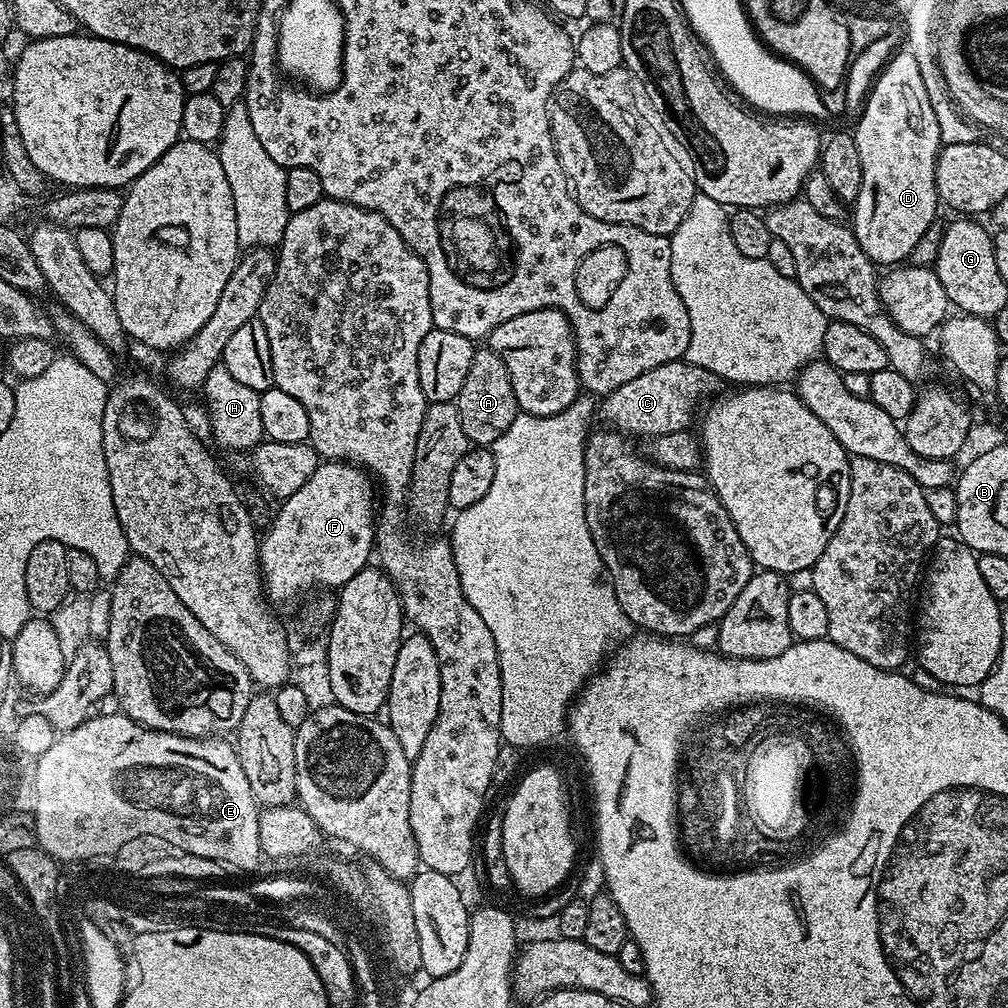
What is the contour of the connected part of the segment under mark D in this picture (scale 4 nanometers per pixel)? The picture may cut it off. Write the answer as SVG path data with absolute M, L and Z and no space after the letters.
M908 50L895 53L876 77L866 103L854 127L858 155L862 164L862 184L854 201L856 213L850 216L850 227L856 233L862 250L877 266L896 266L920 244L928 227L936 220L936 204L941 198L936 193L936 159L942 147L938 116L931 106L922 69Z

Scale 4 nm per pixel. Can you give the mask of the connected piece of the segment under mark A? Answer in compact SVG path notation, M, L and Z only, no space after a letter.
M482 348L473 353L470 371L454 403L461 415L462 430L471 445L491 446L510 428L519 408L514 398L513 384L509 380L509 371L495 351Z

